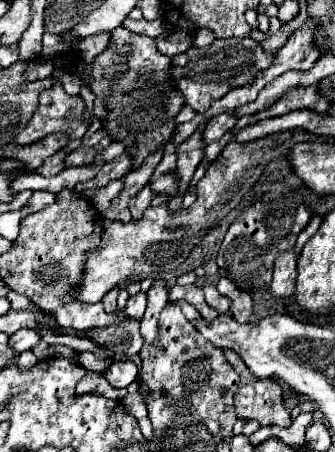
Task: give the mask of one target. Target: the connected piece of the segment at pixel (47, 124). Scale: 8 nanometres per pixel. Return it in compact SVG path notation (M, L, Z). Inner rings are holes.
M54 79L54 87L48 91L42 91L40 107L34 113L28 127L16 137L16 143L28 145L56 131L66 131L70 139L82 139L84 133L88 131L88 125L80 119L84 111L86 111L86 105L82 97L68 95L62 89L60 81Z

